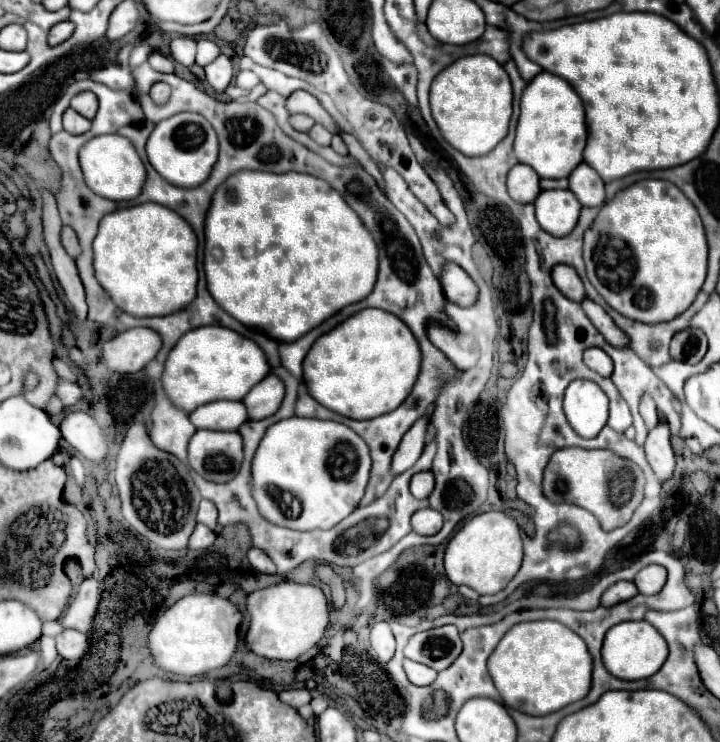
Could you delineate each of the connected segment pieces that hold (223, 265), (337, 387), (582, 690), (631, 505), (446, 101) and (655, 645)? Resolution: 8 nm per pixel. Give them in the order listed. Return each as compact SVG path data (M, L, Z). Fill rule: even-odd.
M239 170L231 174L213 194L211 206L205 216L205 280L207 290L219 302L219 306L231 314L235 320L239 320L245 326L261 326L265 332L269 332L271 338L281 342L293 342L319 326L323 320L339 312L341 308L355 304L363 300L375 284L375 270L377 270L377 244L371 238L371 232L359 222L359 216L347 206L347 202L323 180L299 172L285 172L285 174L273 174L273 172L253 172L253 170Z
M365 308L313 342L303 360L303 380L321 406L353 420L371 420L395 410L407 398L419 362L421 352L411 330L393 314Z
M553 620L515 624L487 660L487 670L503 704L529 716L545 716L581 700L591 686L591 668L585 642Z
M561 448L557 450L543 472L543 494L549 502L567 502L589 510L605 532L629 522L633 510L643 500L645 476L631 460L615 456L611 450Z
M463 56L435 76L429 102L441 136L465 156L483 156L489 154L507 134L513 114L511 80L503 66L491 60L491 56Z
M621 622L613 626L603 640L601 648L603 666L609 674L613 674L619 680L641 680L655 674L665 658L667 658L667 642L661 634L657 634L655 628L649 626L649 622Z

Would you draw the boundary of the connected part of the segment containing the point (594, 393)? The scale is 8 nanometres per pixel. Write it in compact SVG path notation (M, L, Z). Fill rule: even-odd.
M573 380L565 390L567 422L581 438L595 438L607 424L607 396L591 380Z

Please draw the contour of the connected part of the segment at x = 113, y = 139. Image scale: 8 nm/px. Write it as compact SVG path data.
M103 134L87 140L79 150L79 164L81 164L85 184L103 198L109 198L115 202L133 200L143 186L145 166L139 154L135 152L133 144L119 134Z

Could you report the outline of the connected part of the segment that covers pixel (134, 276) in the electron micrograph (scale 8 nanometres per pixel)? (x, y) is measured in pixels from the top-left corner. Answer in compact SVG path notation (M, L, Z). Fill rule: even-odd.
M157 202L119 208L99 222L93 240L93 268L101 288L119 310L137 318L167 316L195 298L197 238L179 214Z

